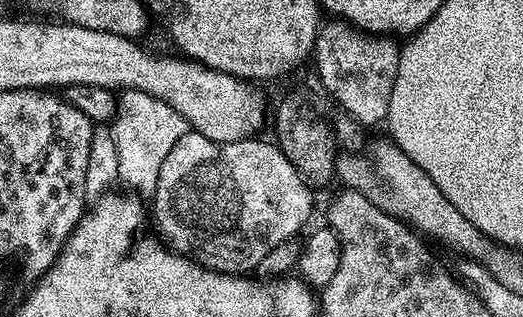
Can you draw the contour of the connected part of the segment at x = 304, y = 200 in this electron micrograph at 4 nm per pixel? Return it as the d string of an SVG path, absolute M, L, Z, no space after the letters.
M189 131L174 143L162 163L162 171L158 171L156 192L150 197L155 232L173 253L191 257L216 273L248 275L278 243L295 238L311 219L313 190L304 175L286 159L279 145L271 140L256 140L260 139L211 141L206 135Z

